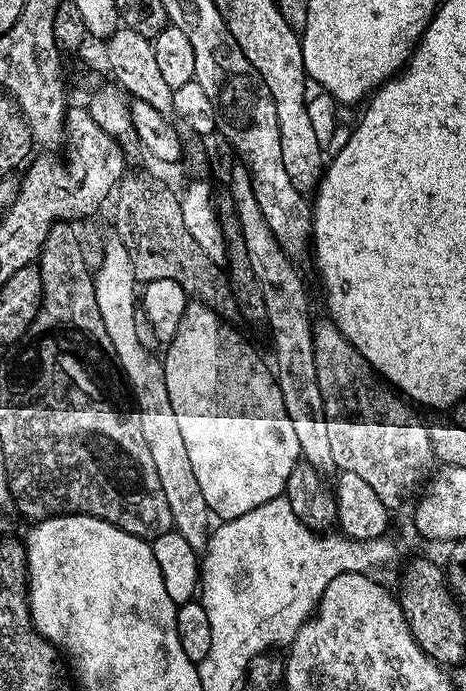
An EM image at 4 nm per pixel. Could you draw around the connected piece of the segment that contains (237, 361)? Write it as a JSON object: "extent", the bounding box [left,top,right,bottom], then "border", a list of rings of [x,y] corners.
{"extent":[163,302,302,521],"border":[[[199,302],[189,303],[184,309],[180,324],[172,340],[167,341],[168,353],[163,353],[164,373],[166,374],[166,390],[170,390],[170,402],[174,406],[174,414],[178,414],[178,427],[186,442],[186,451],[190,457],[190,466],[194,466],[194,474],[198,477],[198,487],[202,490],[202,498],[206,498],[206,506],[213,517],[221,521],[233,520],[242,514],[250,514],[258,506],[270,502],[276,496],[284,494],[284,487],[290,478],[290,470],[301,463],[302,457],[298,438],[290,423],[290,414],[286,414],[286,402],[282,402],[282,390],[276,385],[276,378],[271,367],[268,368],[260,361],[260,356],[231,328],[231,323],[225,322],[212,308]]]}

